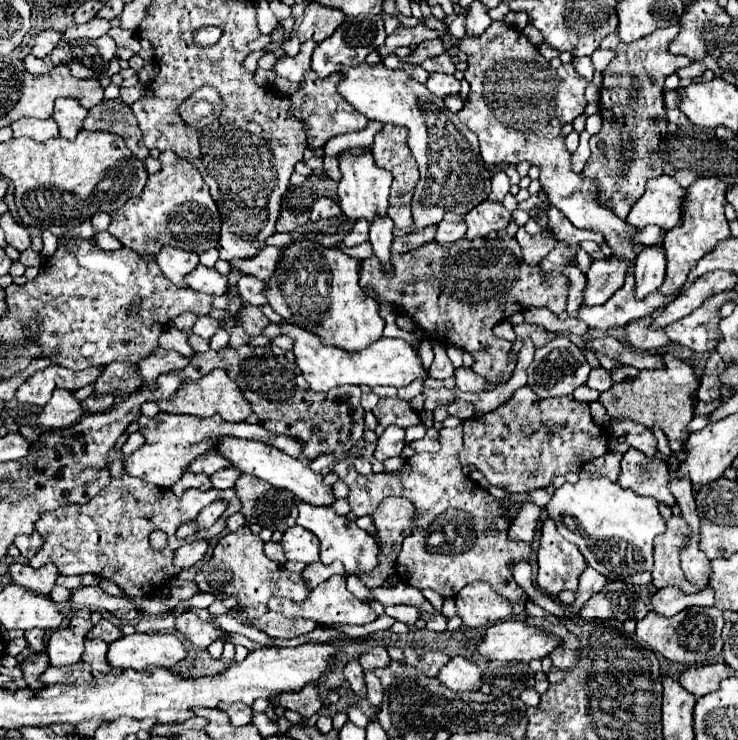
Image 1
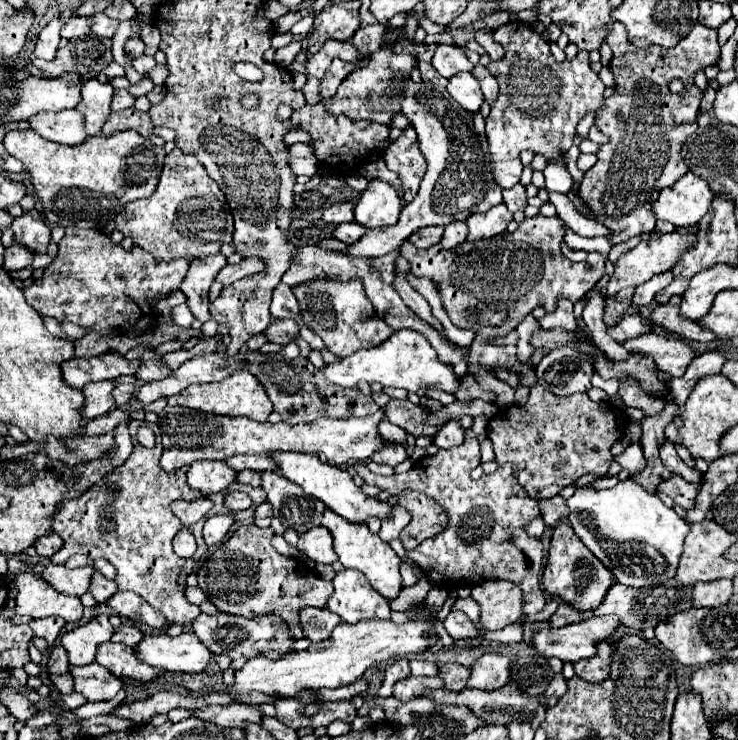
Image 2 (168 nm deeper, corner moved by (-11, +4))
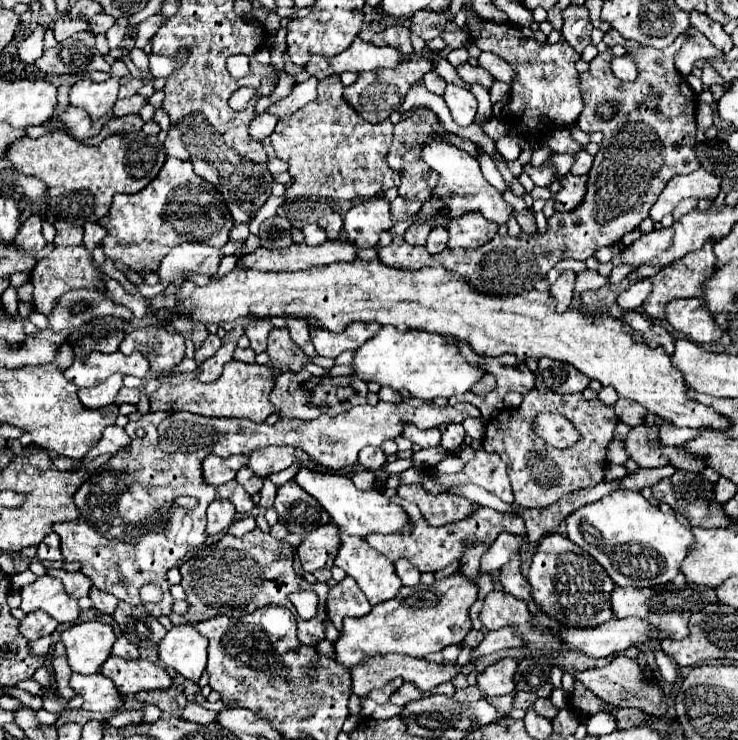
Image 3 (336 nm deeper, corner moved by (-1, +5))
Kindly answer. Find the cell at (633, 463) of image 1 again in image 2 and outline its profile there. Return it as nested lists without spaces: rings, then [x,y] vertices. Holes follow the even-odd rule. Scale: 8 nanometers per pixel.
[[[673,475],[671,479],[667,479],[659,485],[659,493],[669,495],[683,509],[693,509],[695,507],[695,497],[697,497],[699,489],[701,489],[699,483],[687,483],[679,475]]]

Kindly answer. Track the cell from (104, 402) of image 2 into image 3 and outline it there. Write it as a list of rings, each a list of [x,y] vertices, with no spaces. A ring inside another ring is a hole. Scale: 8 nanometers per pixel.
[[[113,374],[103,384],[99,384],[99,386],[79,388],[79,400],[81,400],[81,404],[85,408],[89,408],[89,410],[97,410],[97,408],[109,406],[115,400],[119,388],[123,386],[121,378],[123,378],[121,374]]]

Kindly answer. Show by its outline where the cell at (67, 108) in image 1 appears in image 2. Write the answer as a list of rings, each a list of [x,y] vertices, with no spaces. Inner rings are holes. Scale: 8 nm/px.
[[[91,79],[81,89],[81,103],[75,107],[85,117],[85,129],[87,135],[99,135],[103,123],[109,117],[109,105],[113,99],[113,85],[111,83],[99,83],[97,79]]]

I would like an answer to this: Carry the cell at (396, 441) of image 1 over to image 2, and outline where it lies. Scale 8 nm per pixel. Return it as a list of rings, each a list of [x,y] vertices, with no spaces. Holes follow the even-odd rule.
[[[389,443],[385,445],[381,451],[377,451],[375,455],[371,455],[371,461],[375,463],[383,463],[383,465],[399,465],[401,461],[407,459],[407,453],[405,453],[405,447],[399,445],[399,443]]]

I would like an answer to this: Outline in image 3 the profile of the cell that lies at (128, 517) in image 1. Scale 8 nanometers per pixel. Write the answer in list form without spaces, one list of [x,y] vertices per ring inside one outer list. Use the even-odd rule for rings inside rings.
[[[149,412],[137,422],[129,422],[125,426],[125,432],[133,436],[129,446],[125,446],[125,450],[121,448],[111,458],[109,470],[93,472],[91,478],[75,492],[73,500],[79,510],[79,518],[53,526],[53,532],[61,538],[61,554],[65,562],[81,562],[95,588],[137,606],[141,604],[141,586],[157,584],[163,590],[163,600],[161,604],[149,604],[149,614],[155,618],[163,614],[169,616],[173,612],[167,572],[177,566],[189,550],[205,542],[207,506],[213,500],[229,500],[237,512],[251,512],[255,508],[251,496],[237,482],[229,482],[219,488],[201,482],[201,458],[205,458],[209,450],[169,456],[157,448],[157,426],[165,416],[165,412]],[[137,428],[145,430],[145,438],[135,438]],[[181,494],[197,498],[197,508],[175,512],[171,502]]]

